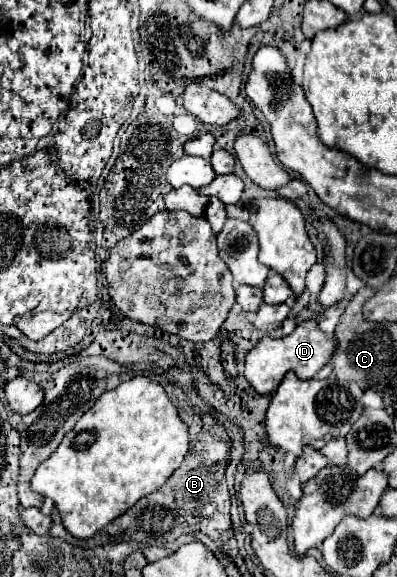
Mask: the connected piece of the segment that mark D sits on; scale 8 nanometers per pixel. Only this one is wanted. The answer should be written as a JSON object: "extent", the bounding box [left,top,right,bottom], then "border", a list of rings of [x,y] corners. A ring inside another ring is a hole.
{"extent":[244,321,334,395],"border":[[[304,321],[288,337],[260,339],[256,347],[250,349],[246,355],[244,377],[252,385],[252,389],[256,389],[256,393],[272,395],[288,371],[294,371],[296,377],[300,377],[302,381],[308,381],[330,361],[332,353],[334,353],[334,341],[324,337],[316,321]]]}

